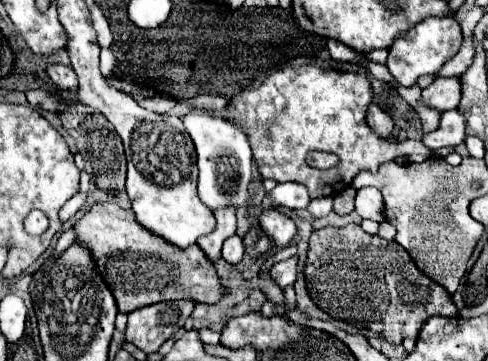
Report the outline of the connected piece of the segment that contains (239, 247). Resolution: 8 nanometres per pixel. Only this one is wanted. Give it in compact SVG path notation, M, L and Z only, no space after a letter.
M231 236L225 240L223 244L223 258L229 262L229 264L239 264L241 258L245 254L245 248L243 248L243 240L239 236Z

